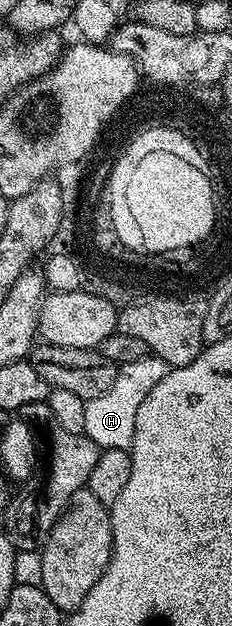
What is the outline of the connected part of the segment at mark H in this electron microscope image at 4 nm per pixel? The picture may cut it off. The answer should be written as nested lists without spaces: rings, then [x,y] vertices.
[[[147,354],[142,360],[133,360],[131,364],[122,364],[116,371],[114,384],[102,396],[89,398],[85,401],[86,428],[84,434],[101,450],[110,448],[122,448],[131,451],[134,440],[134,420],[138,420],[138,408],[142,408],[142,400],[150,396],[150,388],[162,380],[169,371],[166,360],[162,360],[157,354]]]

